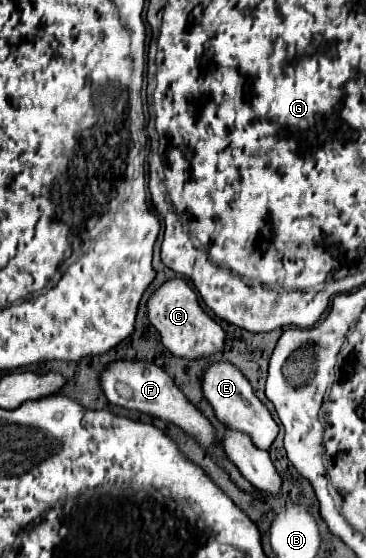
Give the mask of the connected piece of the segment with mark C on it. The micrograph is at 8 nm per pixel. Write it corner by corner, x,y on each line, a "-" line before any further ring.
167,279
151,293
147,301
147,317
149,323
159,331
163,345
177,357
195,359
203,355
213,355
223,349
225,331
201,309
195,291
183,279

